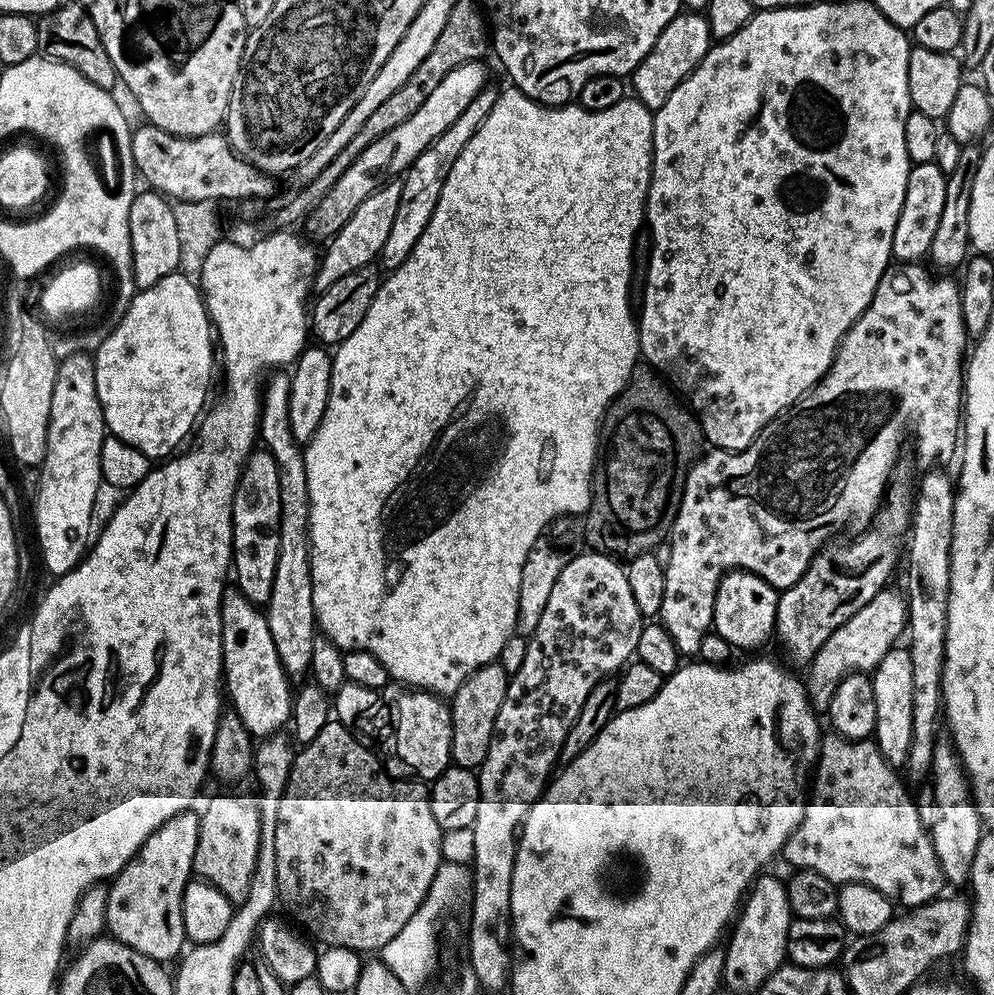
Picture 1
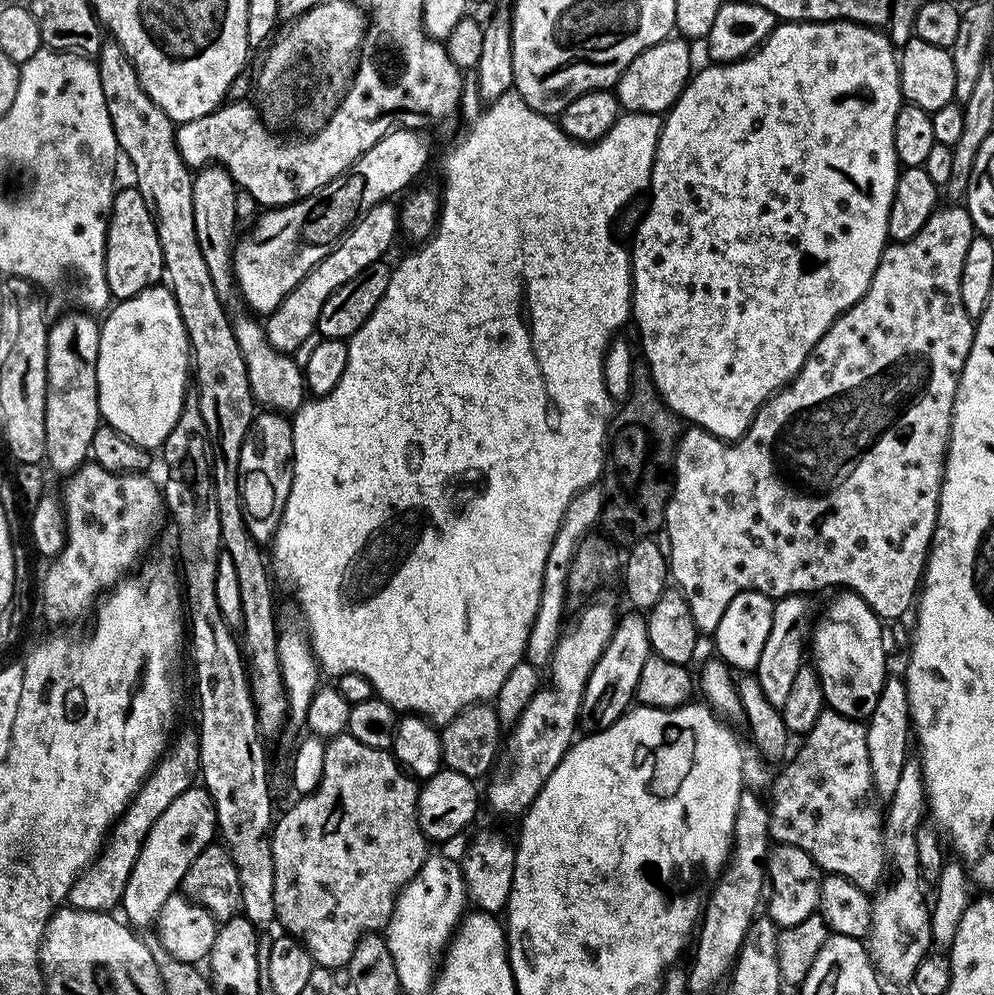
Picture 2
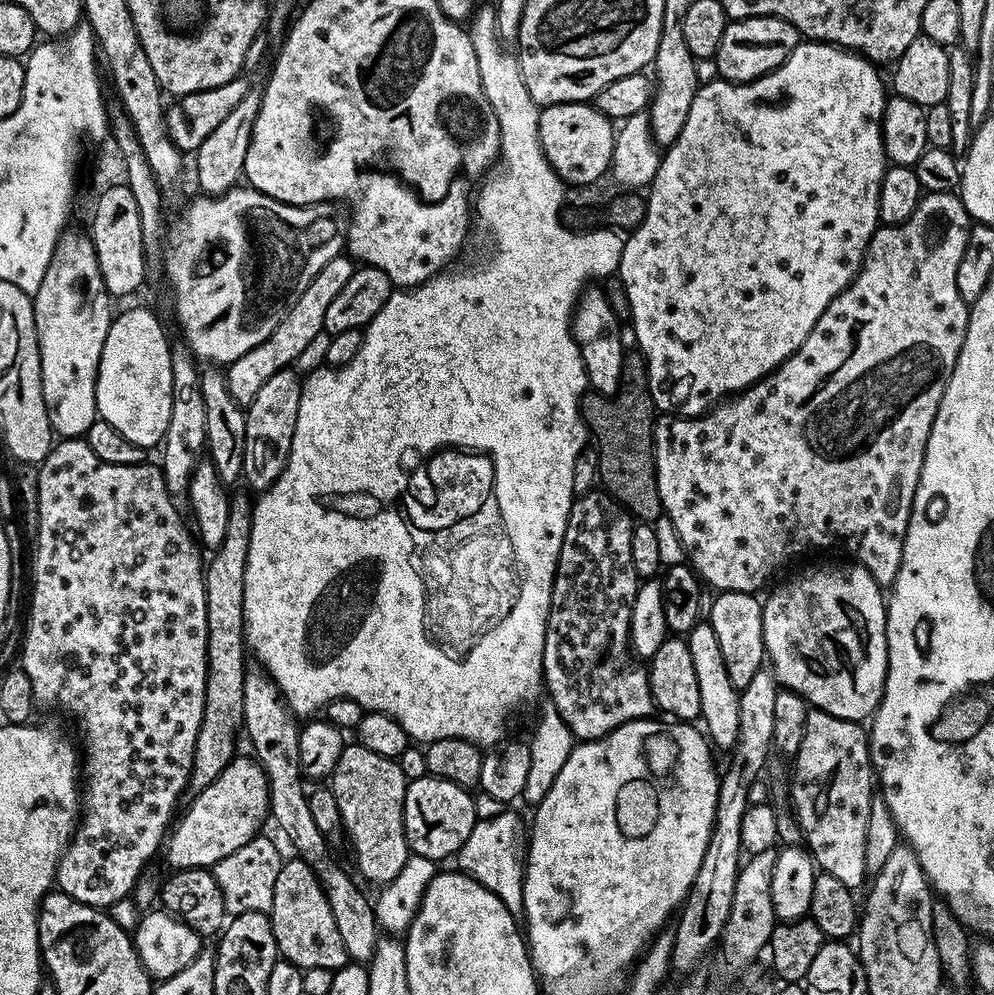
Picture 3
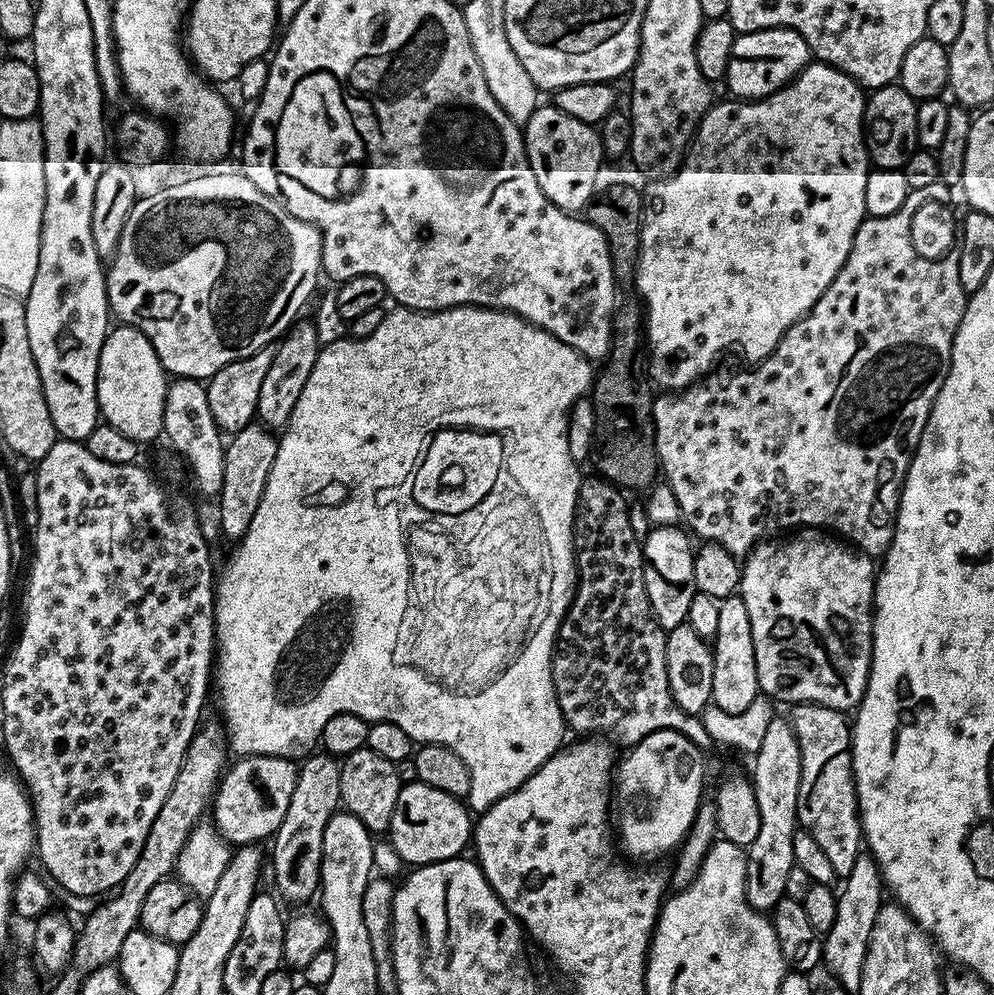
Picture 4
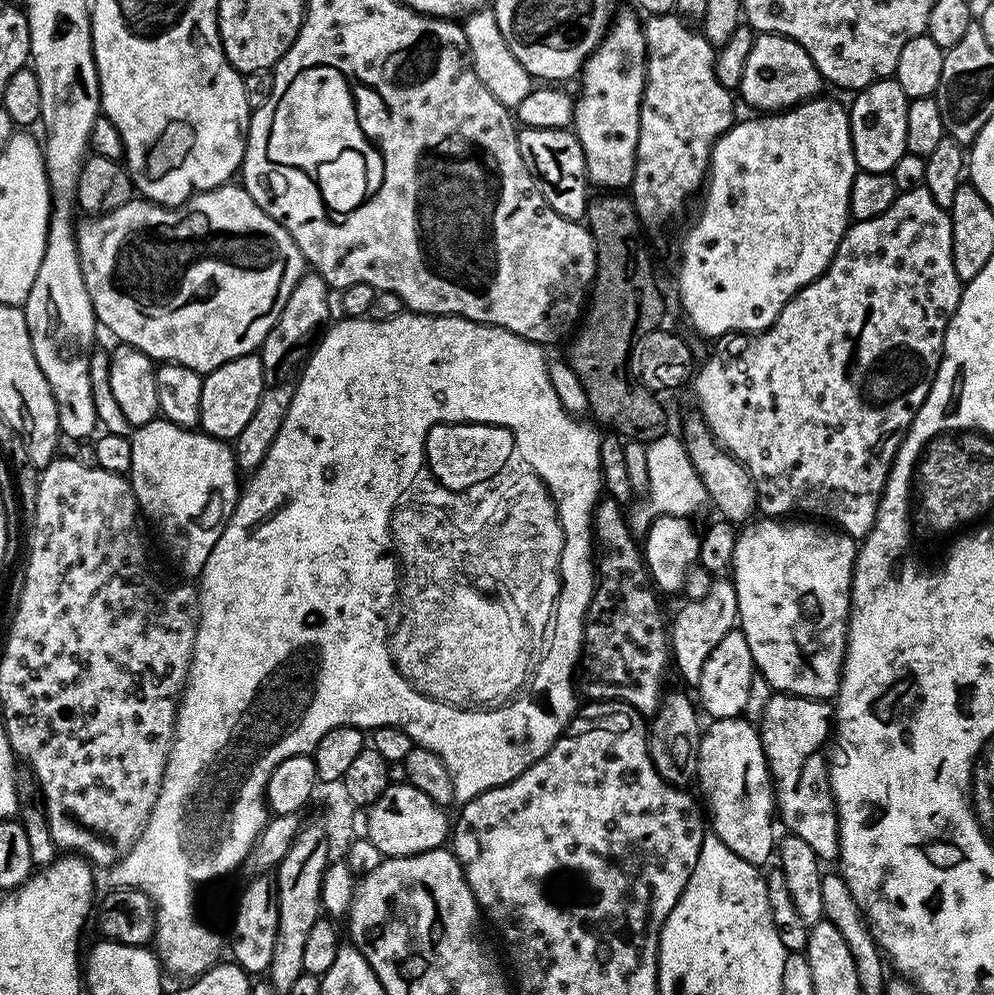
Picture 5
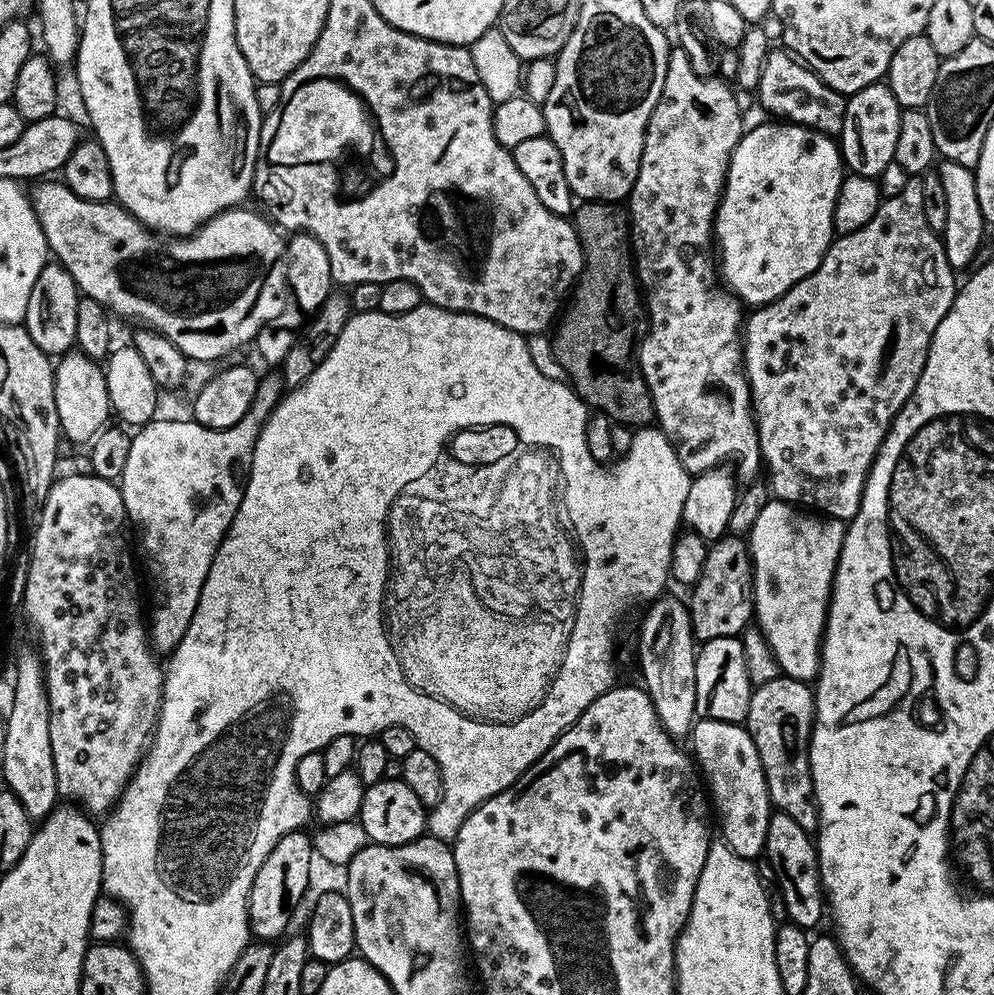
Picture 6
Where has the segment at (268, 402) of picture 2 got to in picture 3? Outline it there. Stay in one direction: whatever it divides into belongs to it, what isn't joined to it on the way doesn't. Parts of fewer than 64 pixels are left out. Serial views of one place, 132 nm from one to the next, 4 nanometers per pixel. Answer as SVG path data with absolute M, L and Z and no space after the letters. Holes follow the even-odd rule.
M260 86L249 87L242 102L230 110L230 114L217 128L206 137L206 142L198 146L194 154L196 160L196 184L201 193L209 196L223 196L224 193L237 187L244 176L246 150L250 150L250 138L254 130L254 122L258 118L260 100L264 97L264 89Z

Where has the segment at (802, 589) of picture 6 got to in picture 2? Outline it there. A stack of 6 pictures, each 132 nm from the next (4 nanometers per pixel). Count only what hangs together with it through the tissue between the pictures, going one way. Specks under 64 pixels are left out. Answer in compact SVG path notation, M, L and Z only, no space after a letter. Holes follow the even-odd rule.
M840 590L828 604L824 617L815 621L810 633L810 660L814 665L824 703L851 720L867 721L878 706L878 694L889 675L888 656L884 653L882 621L866 606L859 594Z

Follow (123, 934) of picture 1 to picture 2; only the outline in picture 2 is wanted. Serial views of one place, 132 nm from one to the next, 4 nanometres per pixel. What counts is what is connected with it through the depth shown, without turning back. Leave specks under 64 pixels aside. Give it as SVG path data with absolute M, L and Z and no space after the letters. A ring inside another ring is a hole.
M193 786L178 794L178 798L166 806L166 814L158 818L154 830L150 830L142 854L130 872L130 882L126 884L122 901L127 923L140 930L155 925L162 906L166 906L166 898L177 895L182 878L186 870L190 870L194 858L207 850L217 836L216 806L208 795L208 789Z

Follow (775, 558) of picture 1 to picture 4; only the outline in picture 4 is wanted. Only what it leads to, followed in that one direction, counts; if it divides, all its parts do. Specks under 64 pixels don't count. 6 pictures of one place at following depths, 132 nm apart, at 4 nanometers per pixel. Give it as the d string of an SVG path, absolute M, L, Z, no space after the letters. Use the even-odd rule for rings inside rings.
M943 182L926 186L922 190L911 190L906 202L902 202L902 210L864 219L854 234L850 254L842 270L838 270L834 282L826 286L822 298L814 302L812 309L798 322L794 322L790 330L786 330L775 350L759 361L753 367L756 368L753 372L740 372L733 380L719 380L716 374L709 374L704 379L697 380L691 388L677 391L675 394L660 394L664 396L657 395L653 399L652 417L656 431L658 468L670 490L674 490L674 498L678 498L683 523L690 529L693 537L701 536L701 541L717 543L735 558L744 558L765 538L785 530L799 529L796 528L799 524L809 524L809 529L831 530L839 534L867 556L883 557L894 538L894 521L900 505L900 491L904 488L904 479L912 455L915 454L922 438L922 430L938 398L938 390L942 390L942 382L950 370L954 334L962 322L964 307L968 305L969 293L964 291L962 278L958 278L962 220L944 205L948 200L948 192L949 185Z

